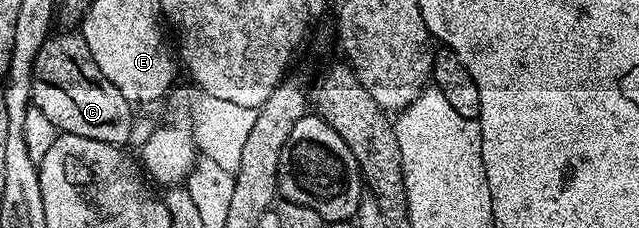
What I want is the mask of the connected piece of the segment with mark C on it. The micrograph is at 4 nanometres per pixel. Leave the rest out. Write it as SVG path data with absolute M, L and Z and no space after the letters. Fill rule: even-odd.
M59 32L53 33L42 44L42 48L38 48L38 56L34 56L34 72L32 73L32 105L35 110L42 112L42 116L46 116L46 120L50 120L50 124L56 126L57 131L61 134L73 134L74 136L86 136L90 140L98 140L102 144L110 144L121 148L127 147L127 142L132 138L132 110L133 103L126 100L126 96L122 96L122 92L118 92L118 88L114 88L114 84L110 84L110 80L106 80L106 76L102 76L102 68L98 68L98 64L94 64L94 56L90 56L90 48L86 44L83 33L80 32Z

